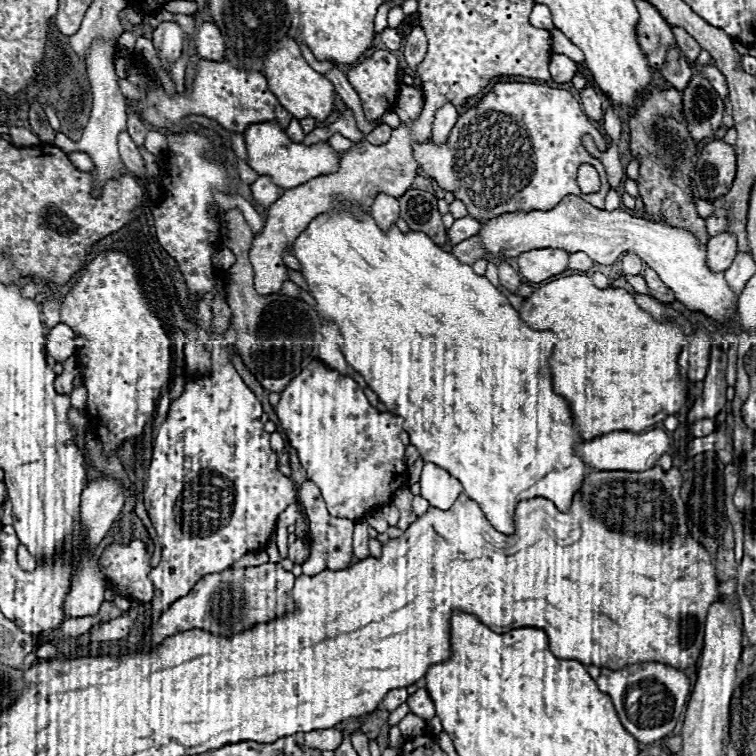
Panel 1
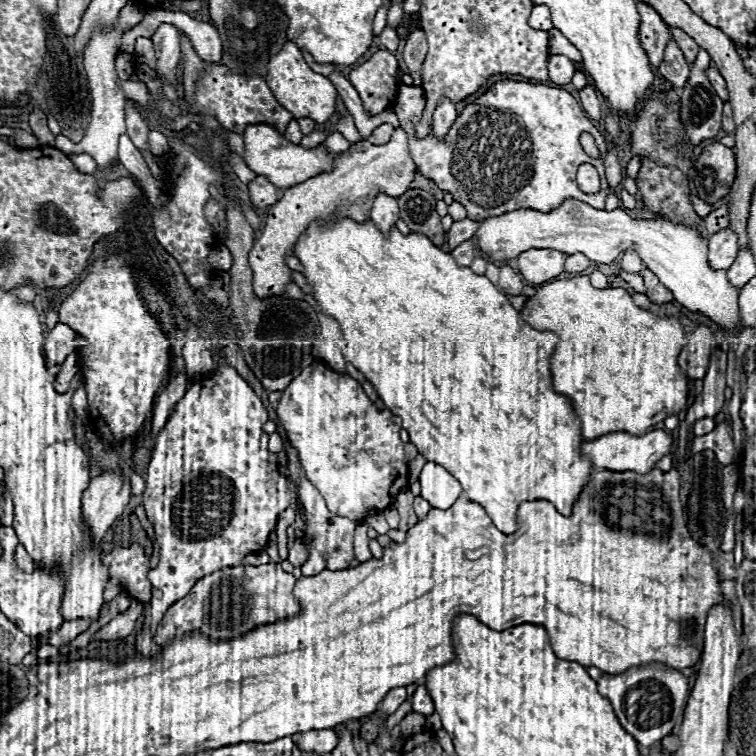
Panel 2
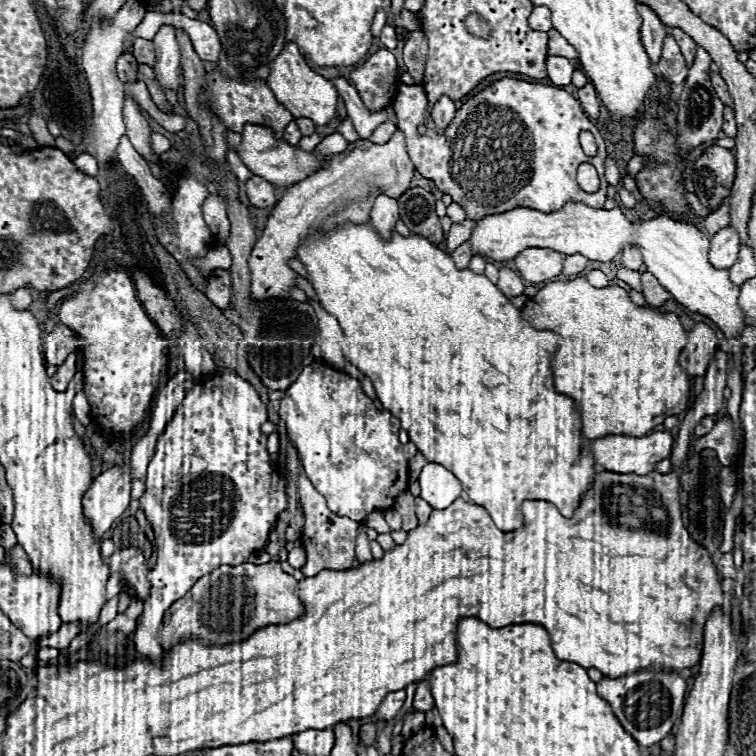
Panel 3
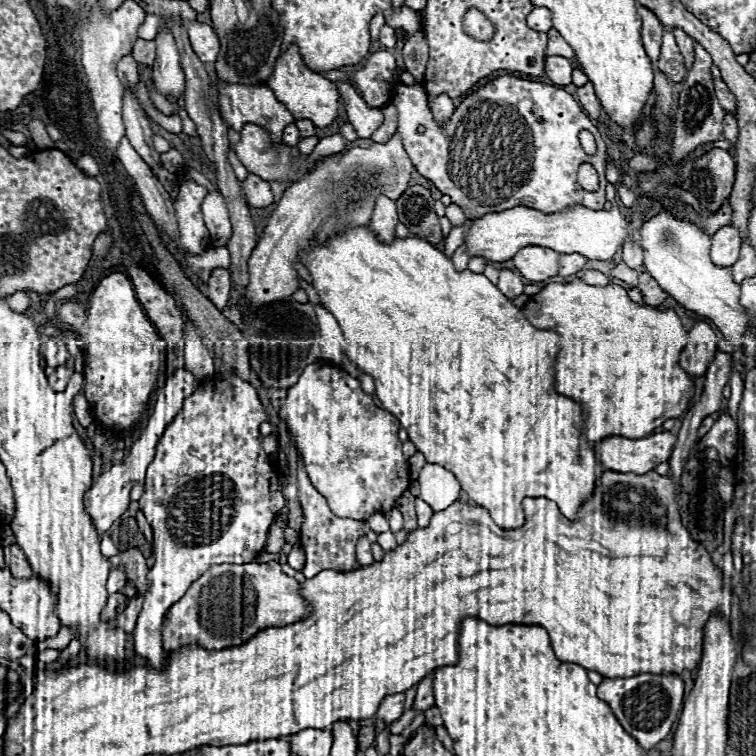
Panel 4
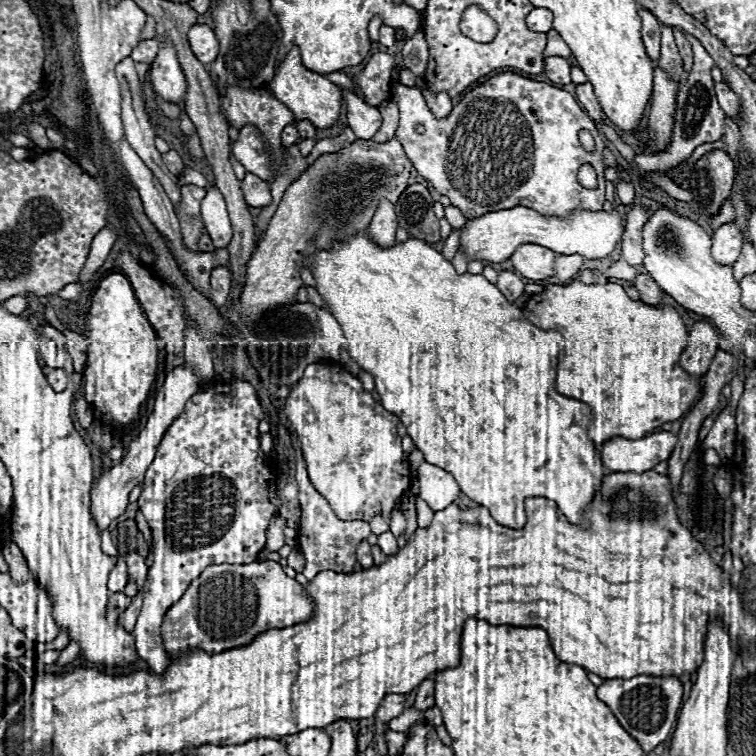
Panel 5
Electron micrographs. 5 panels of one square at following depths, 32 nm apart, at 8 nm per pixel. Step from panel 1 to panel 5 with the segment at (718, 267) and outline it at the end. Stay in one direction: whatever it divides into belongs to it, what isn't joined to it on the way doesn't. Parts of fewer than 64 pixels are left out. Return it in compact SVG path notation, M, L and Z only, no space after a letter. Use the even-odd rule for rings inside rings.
M734 222L722 224L712 234L712 256L718 264L734 264L744 246L744 230L740 230Z

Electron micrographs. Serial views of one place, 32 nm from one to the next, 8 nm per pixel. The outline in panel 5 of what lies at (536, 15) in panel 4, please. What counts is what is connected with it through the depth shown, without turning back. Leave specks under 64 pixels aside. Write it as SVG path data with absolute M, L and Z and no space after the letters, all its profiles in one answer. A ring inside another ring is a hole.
M534 8L528 16L526 16L526 26L532 32L548 32L552 30L552 12L546 8Z

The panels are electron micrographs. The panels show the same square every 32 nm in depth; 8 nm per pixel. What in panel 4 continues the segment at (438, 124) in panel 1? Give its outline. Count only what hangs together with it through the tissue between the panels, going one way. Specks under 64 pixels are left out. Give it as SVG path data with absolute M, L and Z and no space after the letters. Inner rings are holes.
M440 94L436 98L428 96L428 106L430 106L430 110L432 110L432 114L434 114L434 118L438 122L448 120L452 116L452 112L454 112L454 102L452 102L452 98L448 94Z

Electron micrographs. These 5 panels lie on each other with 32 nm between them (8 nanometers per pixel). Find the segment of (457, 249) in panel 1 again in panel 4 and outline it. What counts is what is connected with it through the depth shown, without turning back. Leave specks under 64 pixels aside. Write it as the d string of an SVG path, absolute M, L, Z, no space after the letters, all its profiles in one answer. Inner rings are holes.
M460 246L456 252L454 252L454 256L452 256L452 262L454 262L454 266L456 266L456 270L466 270L466 266L468 266L468 252L466 252L466 246Z

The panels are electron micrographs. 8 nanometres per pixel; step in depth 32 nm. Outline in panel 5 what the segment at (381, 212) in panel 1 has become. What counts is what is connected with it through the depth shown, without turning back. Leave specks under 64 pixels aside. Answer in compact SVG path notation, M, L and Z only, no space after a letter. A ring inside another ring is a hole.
M382 200L368 226L368 236L378 246L392 246L396 226L398 224L396 224L396 214L394 214L394 204L388 200Z

